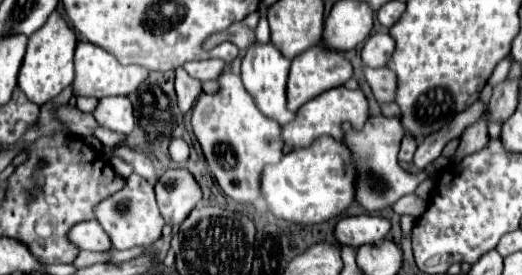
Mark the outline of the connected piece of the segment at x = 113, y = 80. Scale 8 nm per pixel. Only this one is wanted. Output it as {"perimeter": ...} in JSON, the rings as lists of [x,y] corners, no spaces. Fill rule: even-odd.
{"perimeter":[[[81,41],[77,43],[75,49],[75,81],[73,81],[73,97],[111,97],[111,95],[129,95],[131,91],[135,91],[139,87],[139,83],[147,77],[147,69],[145,67],[137,67],[137,65],[121,65],[117,63],[117,59],[107,53],[105,49]]]}

